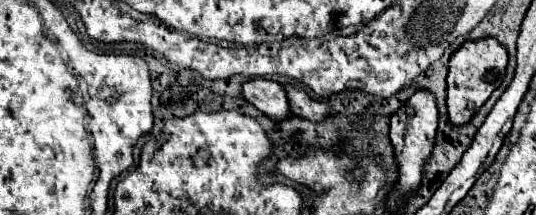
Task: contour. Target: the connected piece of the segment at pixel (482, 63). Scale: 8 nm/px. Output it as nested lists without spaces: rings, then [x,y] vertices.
[[[493,38],[465,42],[449,60],[447,74],[447,114],[449,122],[455,126],[469,124],[477,110],[489,100],[491,92],[501,84],[507,66],[507,50]]]

